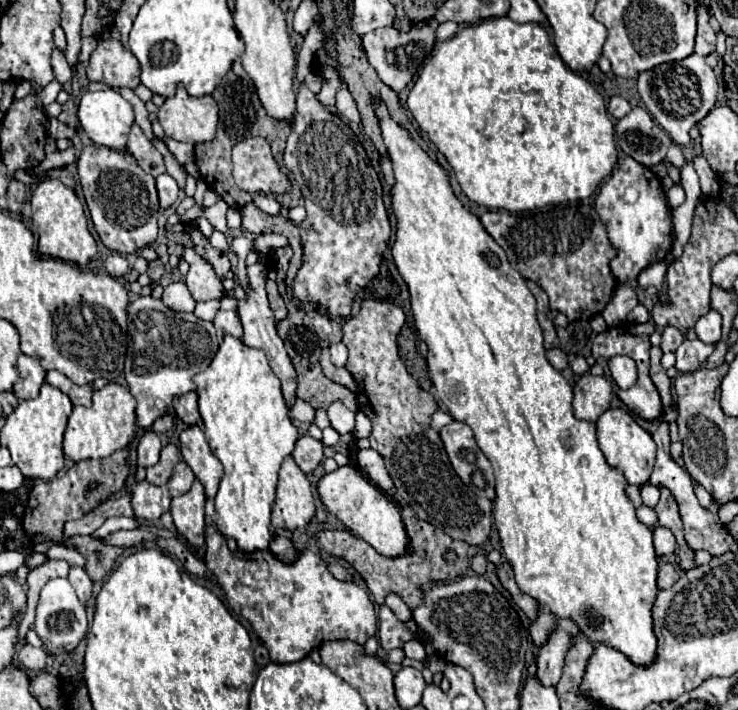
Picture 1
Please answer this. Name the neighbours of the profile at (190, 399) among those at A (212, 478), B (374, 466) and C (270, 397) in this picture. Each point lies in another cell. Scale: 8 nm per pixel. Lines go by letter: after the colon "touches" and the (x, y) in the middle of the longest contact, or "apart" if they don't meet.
A: touches (195, 424)
B: apart
C: touches (198, 409)

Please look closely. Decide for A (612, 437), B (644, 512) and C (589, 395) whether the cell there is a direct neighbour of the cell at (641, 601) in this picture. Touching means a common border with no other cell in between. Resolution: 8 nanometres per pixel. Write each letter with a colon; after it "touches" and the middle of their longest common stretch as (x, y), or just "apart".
A: touches (606, 459)
B: touches (640, 520)
C: touches (573, 412)

